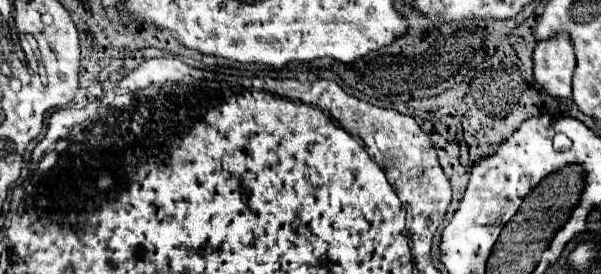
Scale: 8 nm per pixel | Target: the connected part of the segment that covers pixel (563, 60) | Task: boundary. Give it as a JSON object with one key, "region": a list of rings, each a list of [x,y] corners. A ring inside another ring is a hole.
{"region":[[[560,35],[552,41],[540,41],[534,49],[534,79],[552,97],[568,99],[570,81],[576,67],[572,43]]]}

